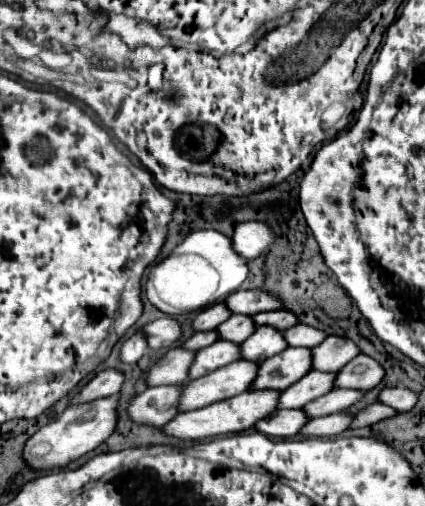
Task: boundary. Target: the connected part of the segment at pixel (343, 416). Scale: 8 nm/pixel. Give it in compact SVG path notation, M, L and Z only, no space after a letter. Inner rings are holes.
M332 413L332 415L308 421L308 425L300 429L300 433L306 437L334 437L334 435L344 433L350 421L352 421L350 413Z

